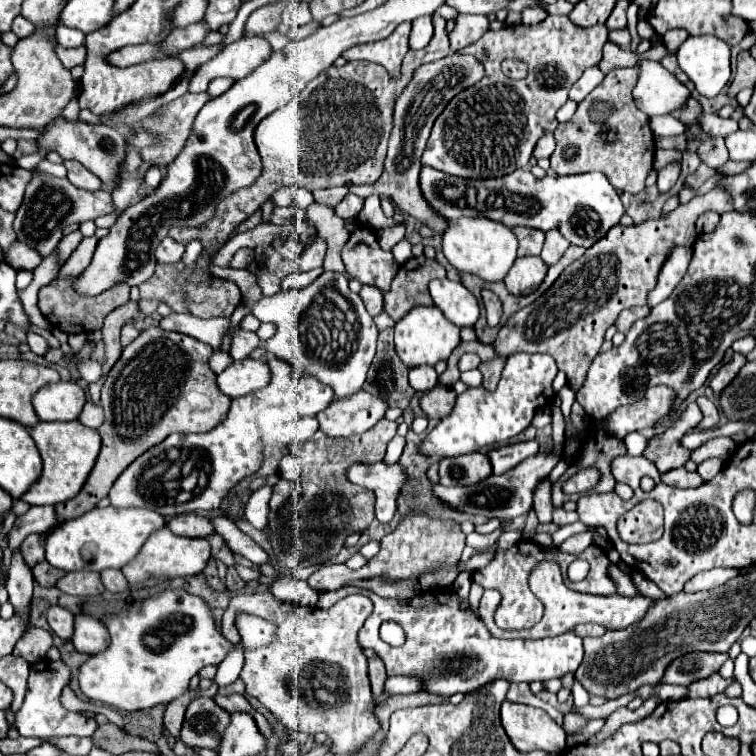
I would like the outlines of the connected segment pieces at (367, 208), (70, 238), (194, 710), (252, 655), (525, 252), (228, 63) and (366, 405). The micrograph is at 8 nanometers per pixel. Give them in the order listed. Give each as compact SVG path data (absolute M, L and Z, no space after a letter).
M375 194L375 196L369 196L367 200L365 200L365 206L363 206L363 210L359 212L359 216L357 216L363 224L367 224L371 228L390 228L399 224L406 225L406 222L403 221L401 223L394 220L394 218L387 218L385 214L383 214L383 210L381 210L381 204L379 204L379 196Z
M73 232L73 234L67 234L61 242L59 242L59 250L63 252L63 254L71 254L77 246L79 246L79 242L83 240L83 236L81 236L81 232Z
M195 698L187 706L181 740L191 748L217 748L221 734L229 724L229 712L219 708L211 698Z
M269 592L233 596L229 608L223 614L223 622L235 622L235 618L245 612L253 616L257 614L277 626L275 640L271 644L245 650L245 666L239 676L245 682L245 692L257 698L275 716L275 720L289 730L305 734L325 732L333 744L333 754L357 752L379 730L379 722L373 718L373 694L367 678L367 658L363 656L363 648L357 646L357 630L363 626L371 610L373 602L361 594L347 596L329 610L301 608L289 602L281 602Z
M513 228L513 234L517 236L519 242L519 256L537 256L543 248L543 240L545 240L545 232L535 230L535 228Z
M259 36L241 38L229 44L223 52L203 64L189 82L189 92L205 92L209 82L219 76L229 76L241 80L249 76L257 66L261 66L271 56L271 44Z
M361 390L353 398L333 400L317 414L319 428L331 438L349 438L373 428L389 410L387 400Z

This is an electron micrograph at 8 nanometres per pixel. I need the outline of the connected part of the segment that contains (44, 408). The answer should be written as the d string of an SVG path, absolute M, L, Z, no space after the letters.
M55 382L37 390L31 402L39 420L77 420L85 406L85 392L77 382Z

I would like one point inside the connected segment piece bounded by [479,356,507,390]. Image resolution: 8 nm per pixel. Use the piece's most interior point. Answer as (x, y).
(491, 370)

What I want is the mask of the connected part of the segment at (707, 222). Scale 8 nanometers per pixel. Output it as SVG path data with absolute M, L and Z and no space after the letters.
M705 212L699 220L697 220L697 232L711 232L719 222L719 214L715 212Z

